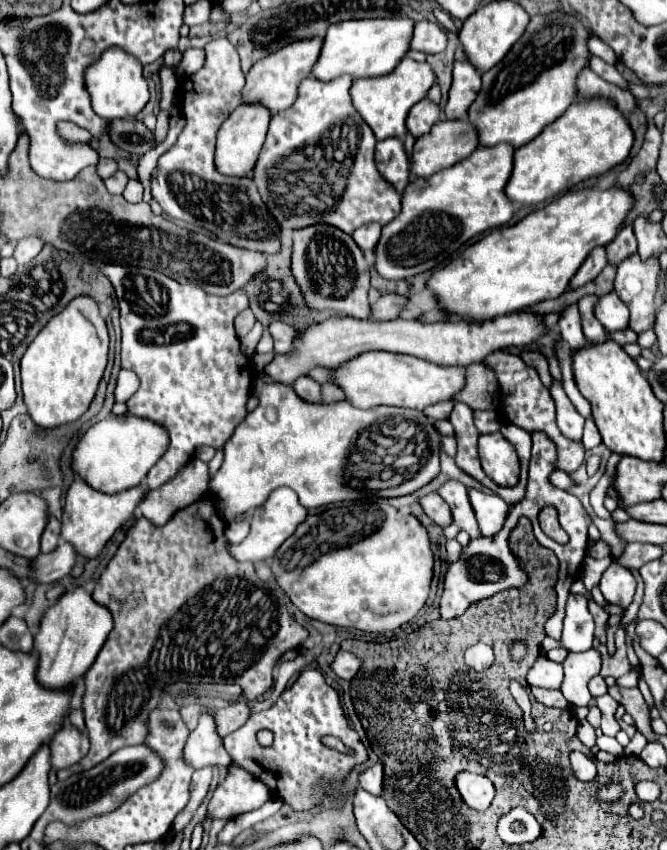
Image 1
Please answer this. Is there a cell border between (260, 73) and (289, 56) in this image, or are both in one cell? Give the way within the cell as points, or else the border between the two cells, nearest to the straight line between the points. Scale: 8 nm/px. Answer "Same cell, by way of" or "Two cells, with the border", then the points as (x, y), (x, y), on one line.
Same cell, by way of (274, 61)

